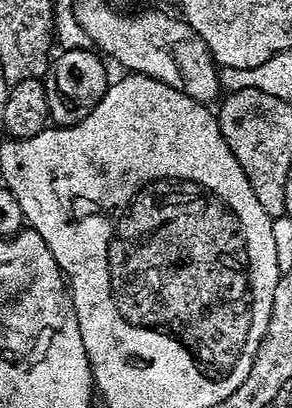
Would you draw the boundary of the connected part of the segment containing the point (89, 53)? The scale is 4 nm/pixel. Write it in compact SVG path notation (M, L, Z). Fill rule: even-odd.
M71 38L59 45L52 53L52 63L46 72L50 94L50 117L53 121L68 124L78 119L104 93L110 83L109 57L83 38Z

